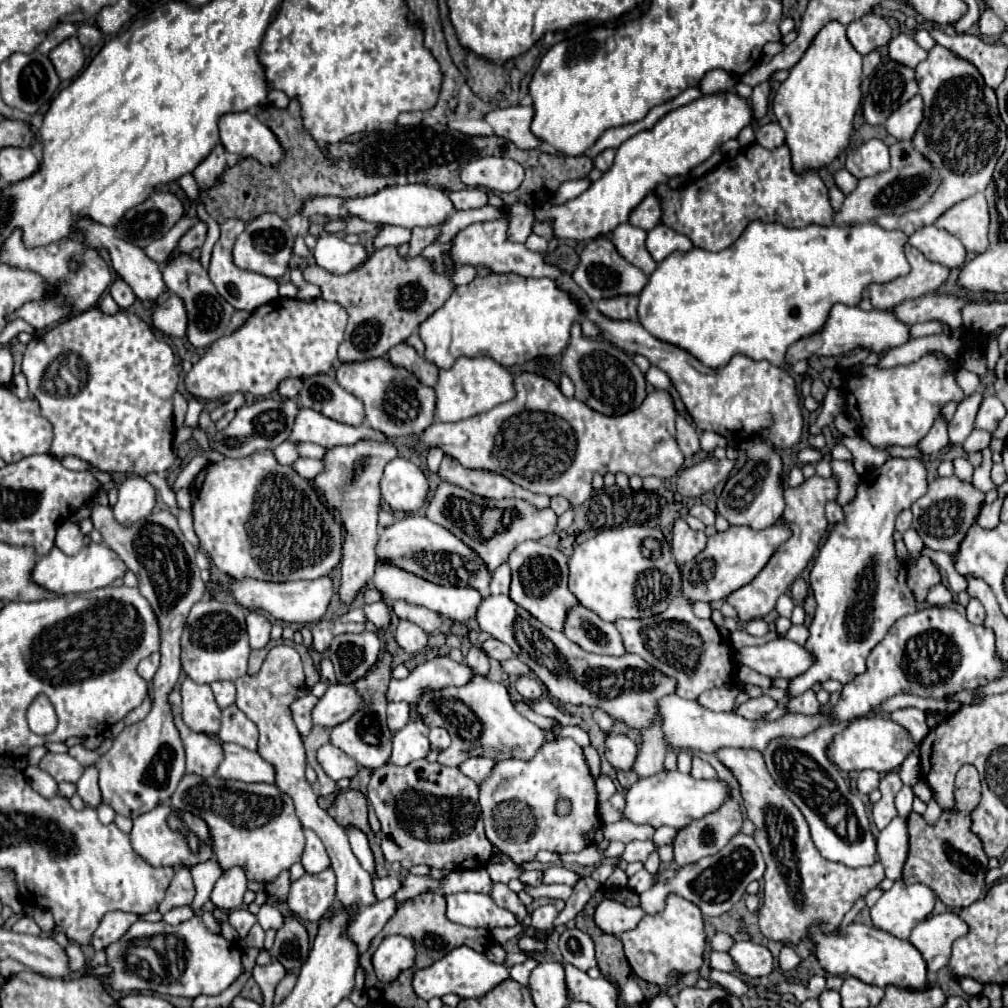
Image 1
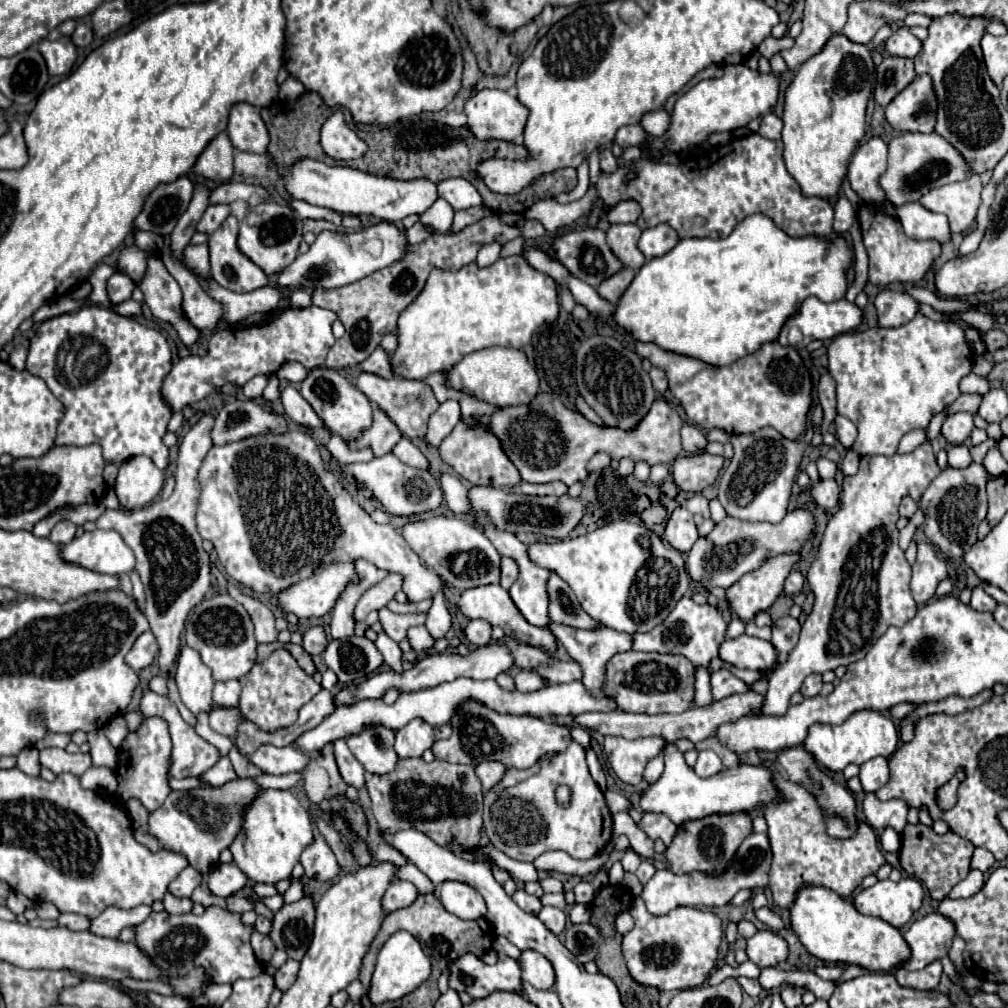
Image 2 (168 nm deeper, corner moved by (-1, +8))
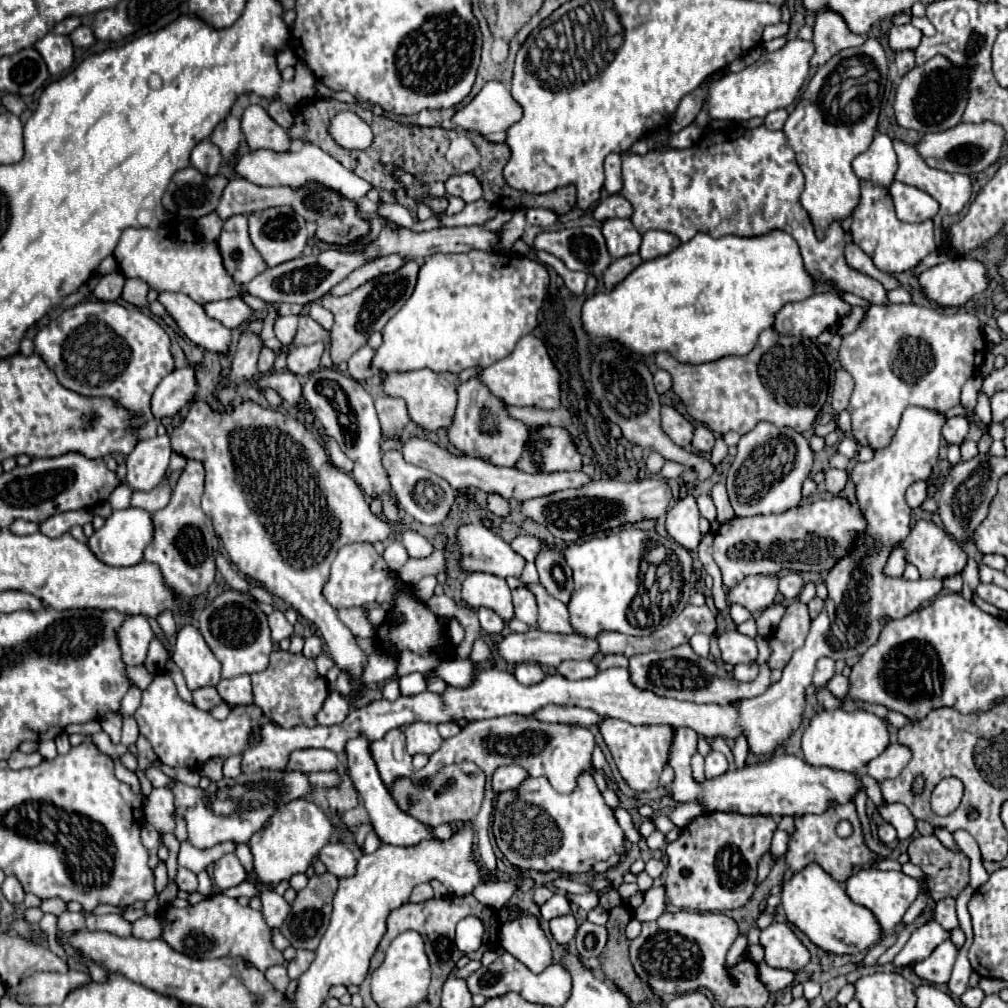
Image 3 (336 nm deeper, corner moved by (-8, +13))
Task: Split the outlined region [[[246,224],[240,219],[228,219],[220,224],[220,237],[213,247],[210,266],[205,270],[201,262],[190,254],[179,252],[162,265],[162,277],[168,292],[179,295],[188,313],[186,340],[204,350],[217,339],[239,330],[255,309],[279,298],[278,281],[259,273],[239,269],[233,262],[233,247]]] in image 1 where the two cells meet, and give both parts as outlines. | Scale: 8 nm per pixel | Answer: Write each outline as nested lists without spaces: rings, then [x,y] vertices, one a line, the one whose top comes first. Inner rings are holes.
[[[228,219],[226,223],[220,224],[220,237],[212,250],[208,274],[216,291],[227,303],[230,303],[235,309],[253,312],[258,307],[279,298],[278,281],[259,273],[239,269],[233,262],[233,247],[239,235],[243,234],[245,226],[244,221],[240,221],[240,219]]]
[[[179,252],[177,256],[171,256],[162,265],[162,277],[167,284],[168,292],[179,295],[188,313],[188,329],[186,340],[194,347],[204,350],[217,339],[239,330],[247,322],[252,312],[235,309],[227,303],[216,291],[211,283],[208,270],[201,266],[201,262],[193,259],[190,254]]]

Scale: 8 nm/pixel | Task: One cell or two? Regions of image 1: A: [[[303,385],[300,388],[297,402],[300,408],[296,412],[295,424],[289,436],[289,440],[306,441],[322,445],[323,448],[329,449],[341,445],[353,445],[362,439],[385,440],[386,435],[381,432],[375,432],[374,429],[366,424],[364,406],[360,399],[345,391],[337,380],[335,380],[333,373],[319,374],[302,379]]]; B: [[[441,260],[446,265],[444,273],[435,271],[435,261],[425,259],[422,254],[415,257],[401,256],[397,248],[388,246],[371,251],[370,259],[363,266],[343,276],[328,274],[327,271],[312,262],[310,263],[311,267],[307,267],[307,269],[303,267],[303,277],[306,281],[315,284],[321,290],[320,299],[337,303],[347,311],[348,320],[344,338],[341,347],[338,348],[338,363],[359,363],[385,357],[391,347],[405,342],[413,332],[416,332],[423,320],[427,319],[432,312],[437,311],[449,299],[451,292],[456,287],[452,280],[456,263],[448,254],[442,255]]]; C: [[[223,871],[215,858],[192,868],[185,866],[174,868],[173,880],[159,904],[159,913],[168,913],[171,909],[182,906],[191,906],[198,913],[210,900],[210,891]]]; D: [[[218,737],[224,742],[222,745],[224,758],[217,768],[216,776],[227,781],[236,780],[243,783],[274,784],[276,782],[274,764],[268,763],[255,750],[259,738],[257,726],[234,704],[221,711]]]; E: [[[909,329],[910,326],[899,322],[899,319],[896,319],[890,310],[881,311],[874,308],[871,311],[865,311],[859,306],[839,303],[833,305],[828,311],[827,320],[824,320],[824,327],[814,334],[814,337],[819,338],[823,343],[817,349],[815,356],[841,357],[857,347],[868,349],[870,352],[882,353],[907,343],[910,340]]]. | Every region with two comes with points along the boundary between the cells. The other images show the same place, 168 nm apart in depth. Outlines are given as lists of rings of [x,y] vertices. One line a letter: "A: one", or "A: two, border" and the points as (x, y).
A: two, border (300, 407), (306, 406), (317, 410), (328, 418), (344, 422), (348, 425), (364, 423)
B: one
C: two, border (190, 868), (195, 890), (190, 905)
D: two, border (224, 742), (235, 742), (254, 750)
E: one

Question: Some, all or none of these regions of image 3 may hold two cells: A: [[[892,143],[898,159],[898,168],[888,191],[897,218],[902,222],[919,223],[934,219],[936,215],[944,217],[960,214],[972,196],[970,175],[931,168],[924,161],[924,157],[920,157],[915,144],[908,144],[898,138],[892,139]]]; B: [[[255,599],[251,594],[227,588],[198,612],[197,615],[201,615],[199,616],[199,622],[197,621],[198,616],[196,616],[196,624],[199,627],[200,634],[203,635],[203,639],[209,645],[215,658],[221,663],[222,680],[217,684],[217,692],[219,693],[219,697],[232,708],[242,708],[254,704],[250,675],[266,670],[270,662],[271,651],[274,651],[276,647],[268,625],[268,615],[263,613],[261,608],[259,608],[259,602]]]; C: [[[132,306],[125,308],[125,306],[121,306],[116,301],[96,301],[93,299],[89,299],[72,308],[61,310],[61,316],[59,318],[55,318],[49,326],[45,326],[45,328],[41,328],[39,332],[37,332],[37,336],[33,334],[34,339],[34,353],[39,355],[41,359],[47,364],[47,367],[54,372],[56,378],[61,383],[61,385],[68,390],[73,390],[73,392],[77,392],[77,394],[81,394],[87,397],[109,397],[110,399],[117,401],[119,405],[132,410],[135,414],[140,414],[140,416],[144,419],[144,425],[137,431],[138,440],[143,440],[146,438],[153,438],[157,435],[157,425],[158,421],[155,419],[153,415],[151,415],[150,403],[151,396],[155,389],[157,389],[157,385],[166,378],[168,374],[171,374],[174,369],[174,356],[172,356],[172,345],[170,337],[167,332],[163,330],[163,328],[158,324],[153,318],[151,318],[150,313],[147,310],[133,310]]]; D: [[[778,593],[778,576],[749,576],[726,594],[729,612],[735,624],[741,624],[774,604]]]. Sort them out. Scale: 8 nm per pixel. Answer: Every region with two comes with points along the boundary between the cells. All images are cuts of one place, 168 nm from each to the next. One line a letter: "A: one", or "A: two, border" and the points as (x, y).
A: two, border (894, 181), (902, 181), (926, 191), (938, 204), (938, 214)
B: two, border (249, 675), (242, 673), (234, 677), (222, 679)
C: one
D: two, border (730, 603), (739, 603), (755, 615)

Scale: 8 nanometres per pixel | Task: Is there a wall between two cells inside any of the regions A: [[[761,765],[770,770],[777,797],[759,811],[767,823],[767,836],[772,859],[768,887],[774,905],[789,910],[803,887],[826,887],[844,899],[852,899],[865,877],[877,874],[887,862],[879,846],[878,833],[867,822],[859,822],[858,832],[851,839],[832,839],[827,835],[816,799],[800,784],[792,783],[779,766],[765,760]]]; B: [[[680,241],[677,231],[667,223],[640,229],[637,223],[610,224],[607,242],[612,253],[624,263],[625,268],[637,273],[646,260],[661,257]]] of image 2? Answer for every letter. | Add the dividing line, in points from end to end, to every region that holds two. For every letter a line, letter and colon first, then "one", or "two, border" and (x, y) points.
A: one
B: two, border (643, 229), (637, 240), (637, 247), (647, 259)

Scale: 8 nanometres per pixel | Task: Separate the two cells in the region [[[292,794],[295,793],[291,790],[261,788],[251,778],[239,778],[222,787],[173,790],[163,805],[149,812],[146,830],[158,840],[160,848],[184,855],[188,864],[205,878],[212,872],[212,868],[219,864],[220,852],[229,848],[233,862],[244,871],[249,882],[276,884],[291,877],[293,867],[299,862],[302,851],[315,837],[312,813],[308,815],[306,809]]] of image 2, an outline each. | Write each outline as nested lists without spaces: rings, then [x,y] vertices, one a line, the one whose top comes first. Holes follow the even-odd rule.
[[[239,778],[222,787],[173,790],[163,805],[149,812],[147,833],[158,840],[160,848],[184,855],[188,864],[206,878],[219,864],[220,852],[230,848],[240,831],[244,809],[260,790],[251,778]]]
[[[261,788],[244,809],[240,831],[230,844],[229,851],[235,865],[244,871],[253,884],[276,884],[290,878],[302,851],[315,837],[312,813],[308,815],[292,794],[295,793],[291,790]]]

